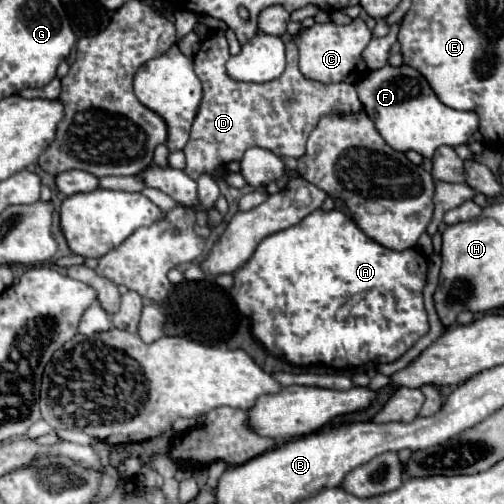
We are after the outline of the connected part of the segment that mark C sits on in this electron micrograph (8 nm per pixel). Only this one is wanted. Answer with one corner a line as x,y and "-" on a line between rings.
361,17
353,19
349,25
335,25
335,23
315,23
313,27
305,29
295,37
295,43
299,47
299,67
301,73
307,79
319,81
319,83
357,83
359,77
367,71
367,65
361,59
363,49
371,41
371,31
367,29
365,21

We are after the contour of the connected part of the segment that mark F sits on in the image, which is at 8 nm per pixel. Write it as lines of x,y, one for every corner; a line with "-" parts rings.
385,65
367,73
367,77
357,83
357,95
365,107
367,117
375,123
375,129
385,139
385,143
401,153
417,151
425,159
433,159
437,147
441,145
467,145
479,127
477,113
455,111
443,105
429,87
427,79
409,65

